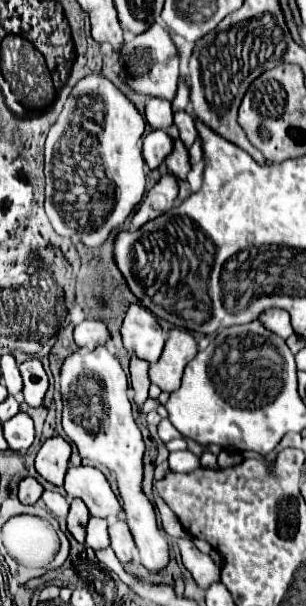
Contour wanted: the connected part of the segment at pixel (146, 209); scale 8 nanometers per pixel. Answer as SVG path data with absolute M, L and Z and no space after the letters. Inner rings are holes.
M168 172L144 196L144 202L140 202L140 206L136 208L136 212L132 216L132 226L136 230L140 230L146 222L172 210L176 206L176 198L178 198L178 178L172 172Z

